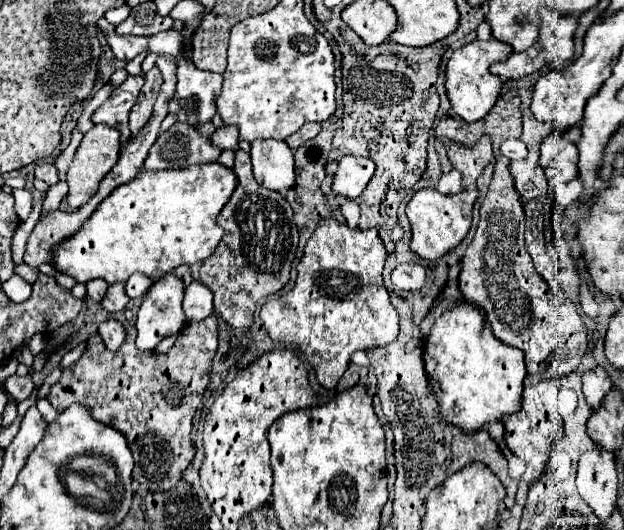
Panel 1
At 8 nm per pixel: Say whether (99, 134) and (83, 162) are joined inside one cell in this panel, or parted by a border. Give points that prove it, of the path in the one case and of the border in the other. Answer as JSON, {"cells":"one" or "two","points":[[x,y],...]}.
{"cells":"one","points":[[97,147]]}

